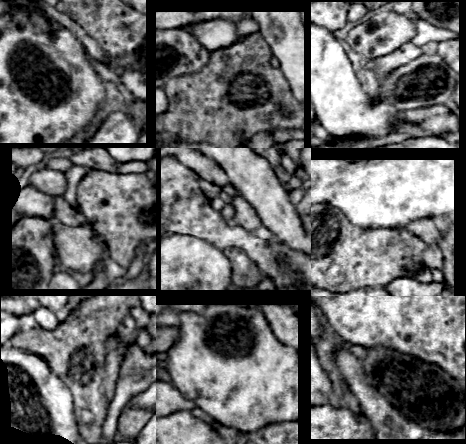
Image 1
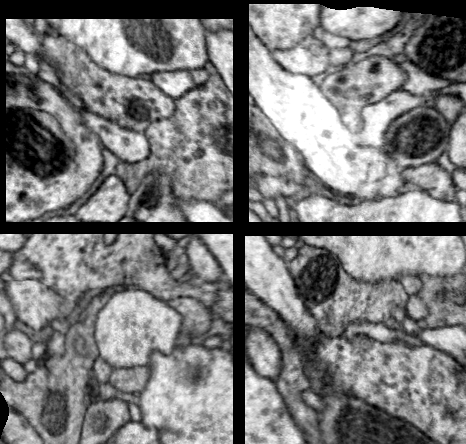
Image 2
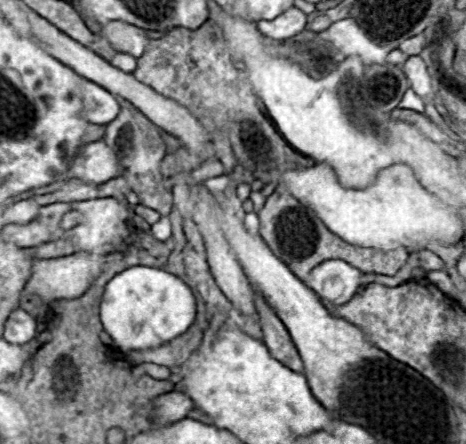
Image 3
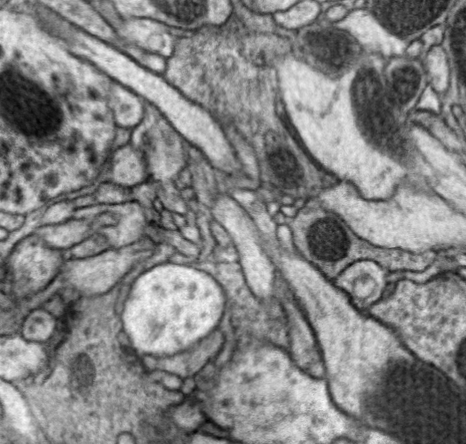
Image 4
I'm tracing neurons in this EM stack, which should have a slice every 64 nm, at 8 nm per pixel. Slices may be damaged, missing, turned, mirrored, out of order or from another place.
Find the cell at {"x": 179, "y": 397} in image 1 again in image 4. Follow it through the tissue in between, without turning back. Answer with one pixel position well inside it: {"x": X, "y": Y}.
{"x": 190, "y": 416}

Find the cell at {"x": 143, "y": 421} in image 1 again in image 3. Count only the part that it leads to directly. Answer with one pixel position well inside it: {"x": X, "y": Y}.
{"x": 79, "y": 389}

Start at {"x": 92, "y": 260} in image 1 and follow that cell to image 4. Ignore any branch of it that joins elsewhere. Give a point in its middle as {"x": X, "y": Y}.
{"x": 100, "y": 274}

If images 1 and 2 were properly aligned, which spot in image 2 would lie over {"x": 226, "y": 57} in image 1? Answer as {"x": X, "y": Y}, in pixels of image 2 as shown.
{"x": 197, "y": 104}

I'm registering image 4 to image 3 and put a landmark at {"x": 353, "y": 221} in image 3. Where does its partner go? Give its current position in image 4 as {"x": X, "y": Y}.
{"x": 378, "y": 227}

